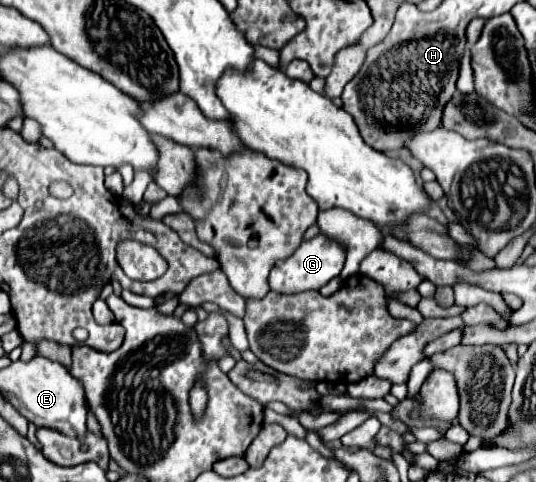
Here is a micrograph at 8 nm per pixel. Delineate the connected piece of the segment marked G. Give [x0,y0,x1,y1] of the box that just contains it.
[270,236,344,294]

